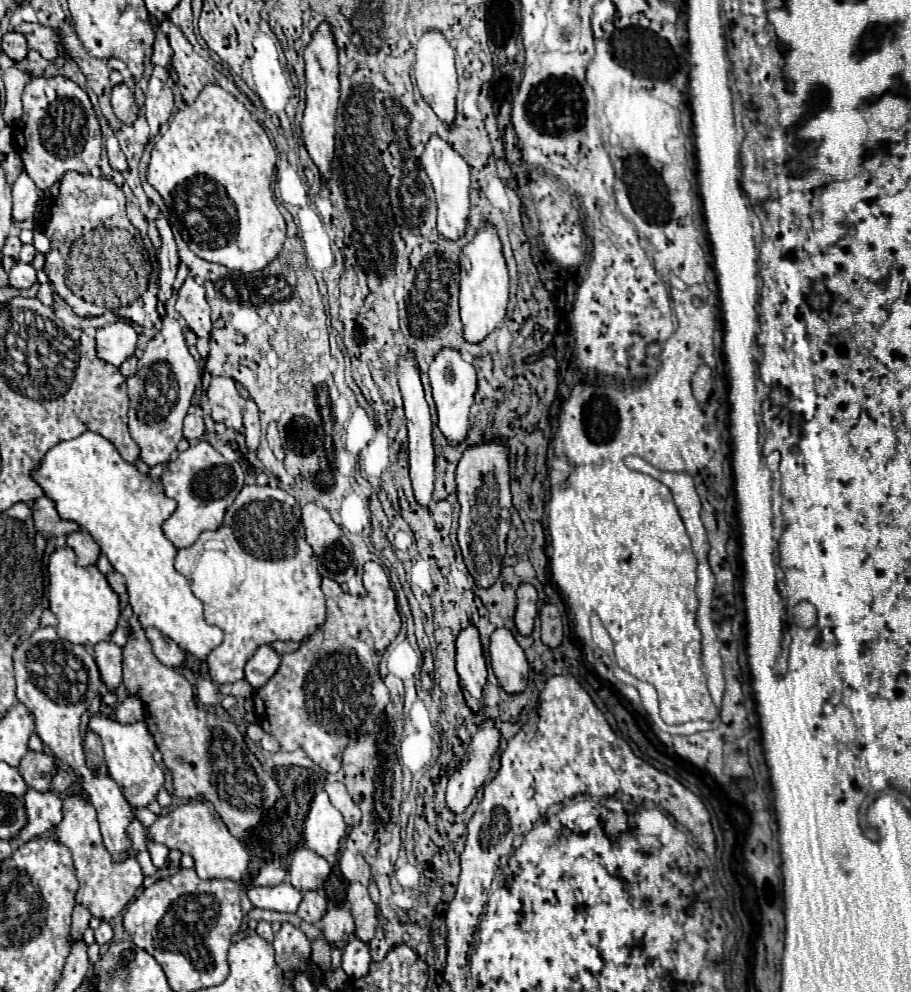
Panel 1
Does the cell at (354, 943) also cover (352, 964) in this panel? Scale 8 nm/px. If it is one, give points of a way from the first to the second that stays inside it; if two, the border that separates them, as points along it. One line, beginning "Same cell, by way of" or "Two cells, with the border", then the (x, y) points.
Same cell, by way of (349, 961)

